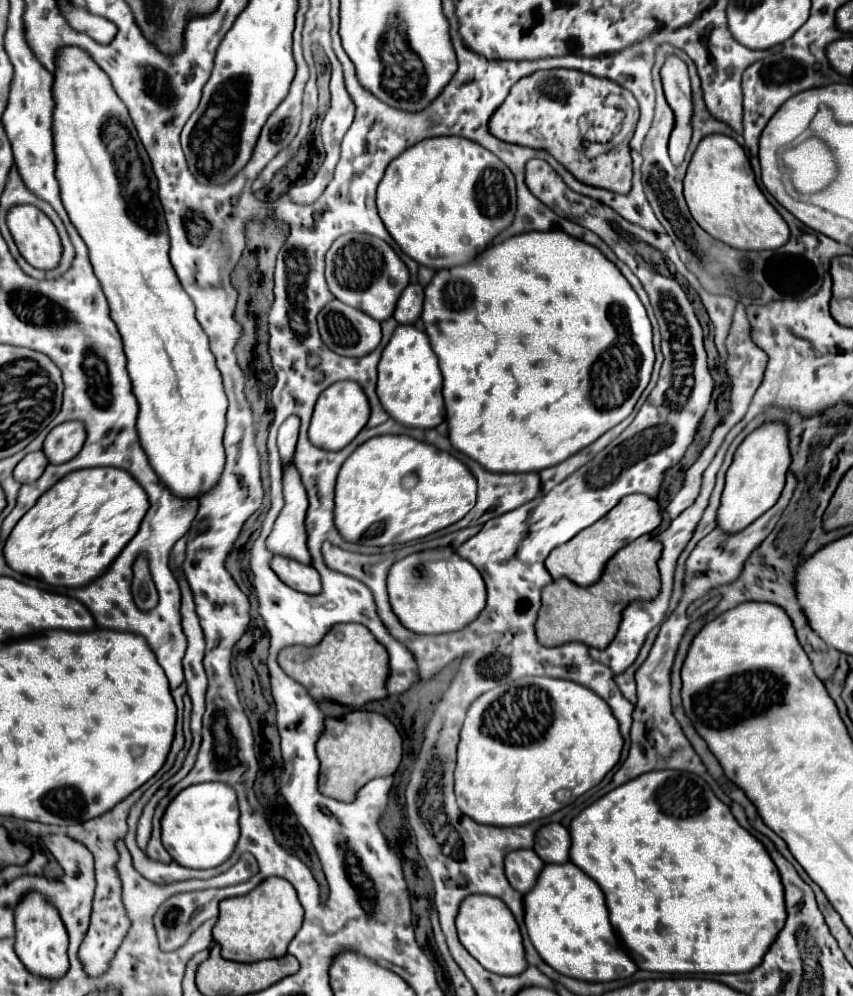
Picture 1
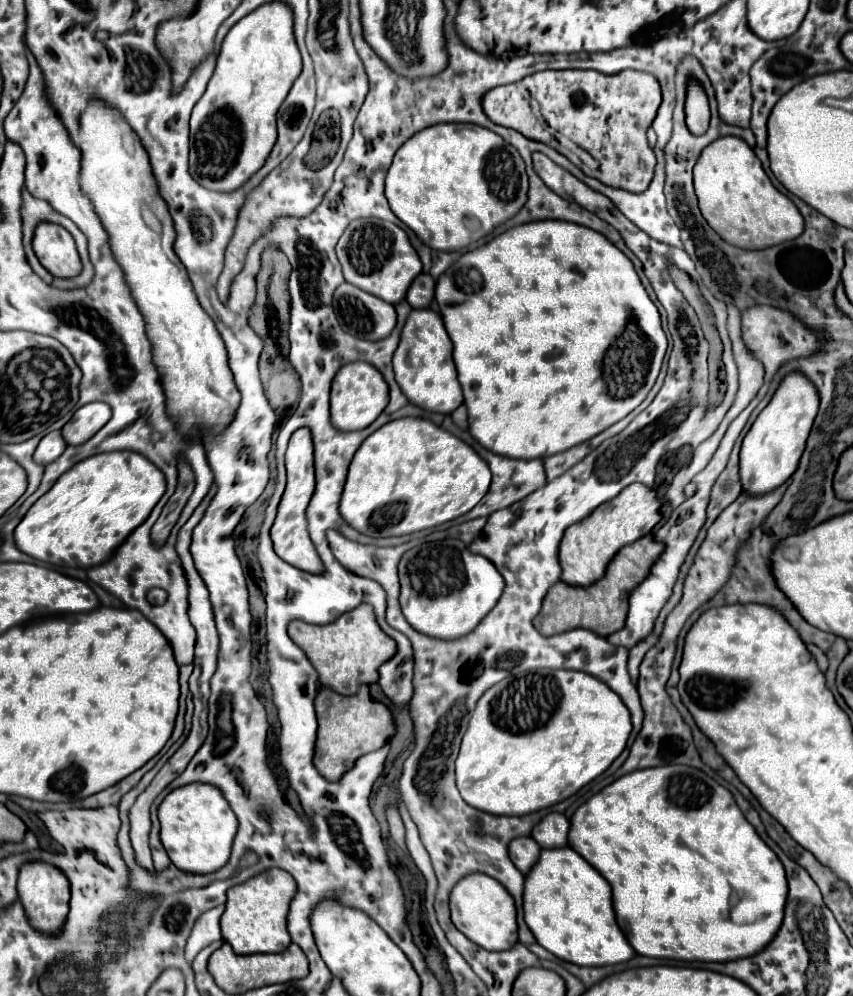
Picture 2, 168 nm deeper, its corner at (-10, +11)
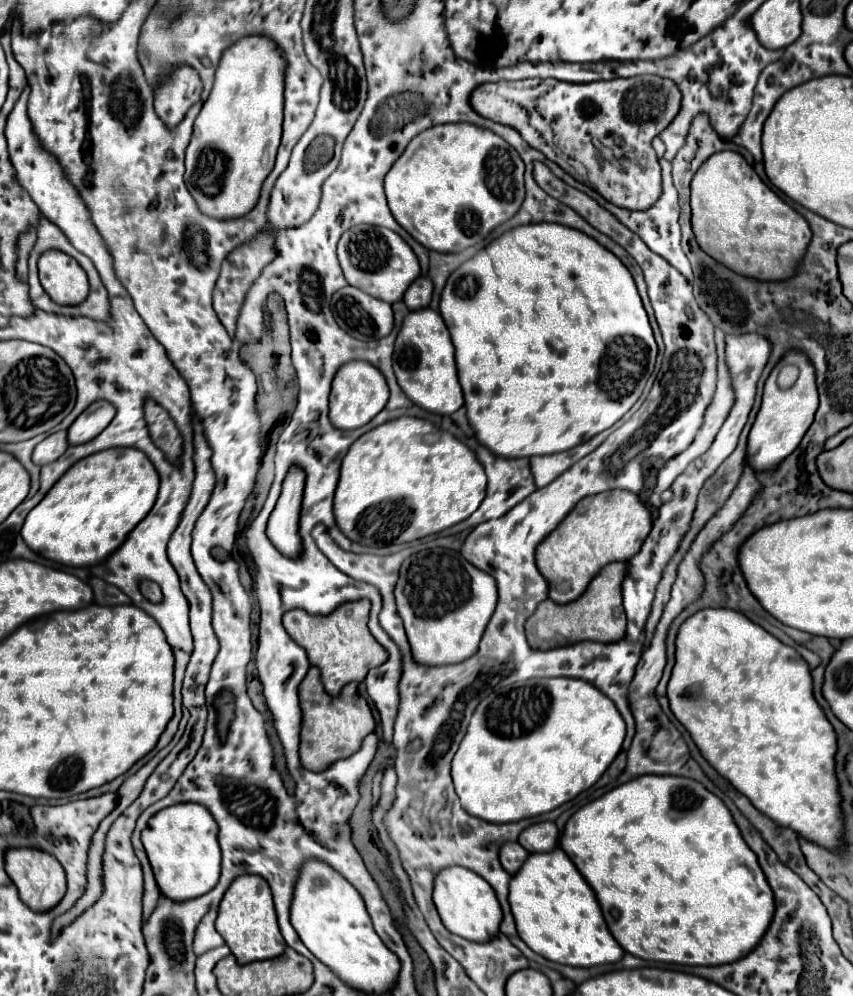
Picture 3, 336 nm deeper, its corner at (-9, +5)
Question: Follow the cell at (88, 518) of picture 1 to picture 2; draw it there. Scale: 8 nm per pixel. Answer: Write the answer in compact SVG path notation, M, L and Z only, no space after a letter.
M118 450L90 456L62 474L26 512L14 532L16 546L48 564L62 562L74 568L98 566L148 518L164 492L164 474L138 452Z

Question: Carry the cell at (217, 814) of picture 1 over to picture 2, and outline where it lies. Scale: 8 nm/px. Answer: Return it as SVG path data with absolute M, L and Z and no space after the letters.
M188 784L172 790L158 808L158 820L160 842L178 870L186 874L210 874L228 862L238 822L228 802L214 786Z

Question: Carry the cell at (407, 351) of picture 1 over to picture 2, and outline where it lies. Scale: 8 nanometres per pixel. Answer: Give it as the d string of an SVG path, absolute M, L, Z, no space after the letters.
M430 308L410 312L402 328L400 346L394 352L394 372L396 382L408 396L408 400L428 412L450 414L464 402L452 362L452 342L446 334L442 316Z

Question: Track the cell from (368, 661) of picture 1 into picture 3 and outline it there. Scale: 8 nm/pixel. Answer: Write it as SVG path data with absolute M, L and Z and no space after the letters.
M357 600L341 604L331 616L311 616L303 610L289 610L283 616L287 634L303 646L309 662L321 670L321 680L331 696L337 696L349 682L363 682L367 672L387 660L387 650L371 636L367 628L371 604L369 600Z

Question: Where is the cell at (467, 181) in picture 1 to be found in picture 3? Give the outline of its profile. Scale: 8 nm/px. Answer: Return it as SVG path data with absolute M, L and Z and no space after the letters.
M467 122L433 126L415 136L405 152L397 158L385 176L385 194L395 220L427 250L435 252L459 252L457 246L473 246L483 240L499 224L513 218L525 198L523 186L523 160L517 150L509 146L501 136L487 128L479 128Z

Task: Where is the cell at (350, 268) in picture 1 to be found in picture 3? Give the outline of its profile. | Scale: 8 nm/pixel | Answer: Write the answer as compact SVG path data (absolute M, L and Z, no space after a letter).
M357 224L347 232L343 232L337 244L337 256L345 280L351 286L371 294L373 298L381 298L389 304L399 302L403 298L403 292L409 288L411 280L415 280L421 272L419 260L413 254L413 250L407 246L407 242L393 230L381 226Z

